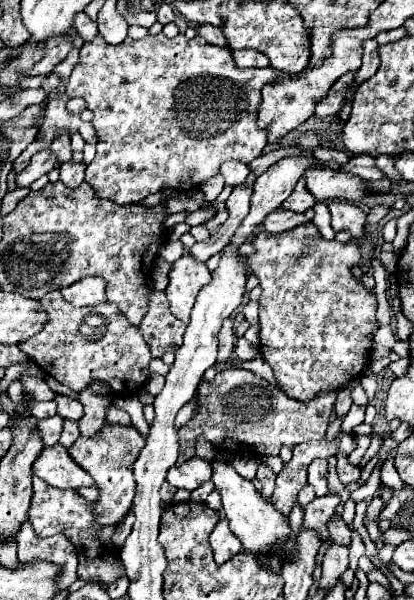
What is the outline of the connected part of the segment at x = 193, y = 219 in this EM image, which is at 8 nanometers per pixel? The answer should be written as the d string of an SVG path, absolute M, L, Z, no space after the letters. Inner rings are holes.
M199 209L199 211L191 211L191 213L187 213L185 223L187 223L187 225L201 225L203 221L211 219L213 215L215 215L215 209L209 209L209 211L203 211L203 209Z

